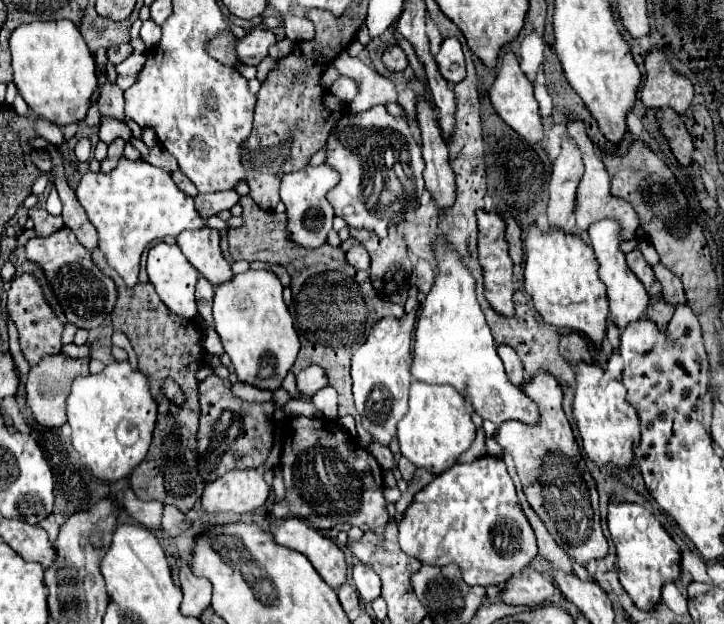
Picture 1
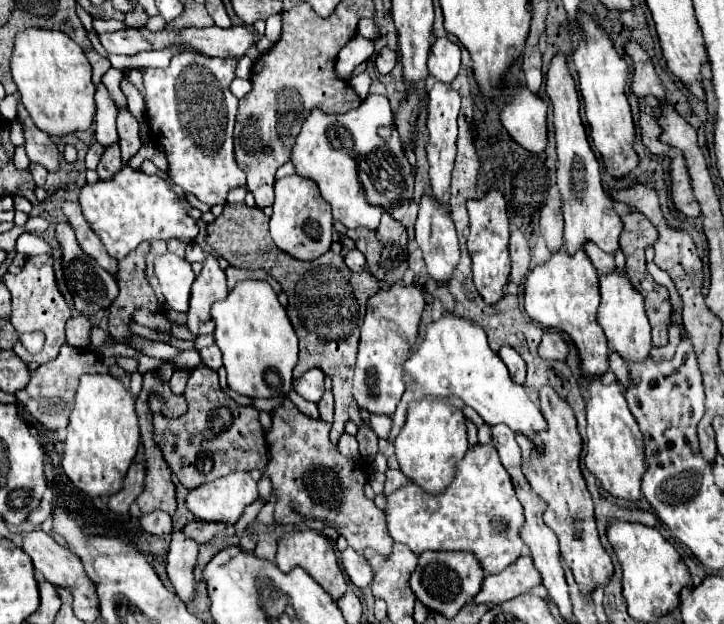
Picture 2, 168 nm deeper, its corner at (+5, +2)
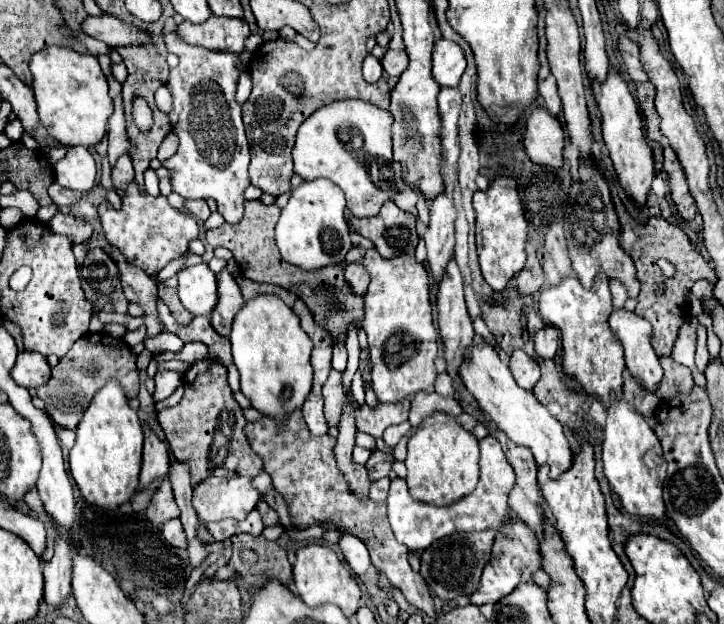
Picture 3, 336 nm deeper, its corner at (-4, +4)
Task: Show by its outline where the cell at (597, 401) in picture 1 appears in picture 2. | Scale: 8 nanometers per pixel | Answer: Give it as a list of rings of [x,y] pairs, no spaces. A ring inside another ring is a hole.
[[[591,381],[587,403],[587,455],[585,467],[593,473],[601,487],[613,497],[637,501],[641,499],[641,479],[647,471],[645,463],[645,445],[643,435],[637,427],[635,417],[631,415],[619,385],[603,385],[601,381]]]

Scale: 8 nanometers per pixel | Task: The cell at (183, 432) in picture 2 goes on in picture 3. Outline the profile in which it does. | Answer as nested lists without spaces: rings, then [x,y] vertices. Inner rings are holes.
[[[214,359],[198,361],[184,373],[184,385],[186,385],[184,387],[186,393],[182,401],[172,409],[160,411],[158,423],[162,419],[162,431],[174,451],[174,457],[190,467],[192,483],[200,483],[212,475],[256,477],[262,471],[264,463],[256,453],[252,453],[252,447],[248,445],[248,437],[244,437],[246,419],[242,407],[232,397],[232,389],[228,387],[226,367]]]

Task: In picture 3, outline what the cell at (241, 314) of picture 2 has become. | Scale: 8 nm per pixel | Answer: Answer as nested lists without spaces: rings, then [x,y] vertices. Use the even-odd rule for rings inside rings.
[[[266,293],[266,295],[256,295],[254,299],[246,301],[242,305],[242,309],[238,311],[238,315],[234,317],[230,343],[232,343],[234,365],[240,373],[240,389],[252,401],[254,409],[258,409],[264,415],[274,417],[278,423],[282,423],[288,413],[292,413],[296,407],[302,407],[302,403],[312,387],[312,367],[310,367],[312,341],[300,327],[298,317],[278,295]]]

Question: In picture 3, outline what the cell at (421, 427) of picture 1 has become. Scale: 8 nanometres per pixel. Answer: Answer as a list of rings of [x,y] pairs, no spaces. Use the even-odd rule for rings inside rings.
[[[442,411],[432,413],[418,425],[408,441],[408,457],[404,463],[408,469],[406,483],[410,495],[432,505],[450,505],[458,501],[460,497],[468,495],[478,483],[478,459],[478,439],[470,431],[466,431],[454,415]]]

